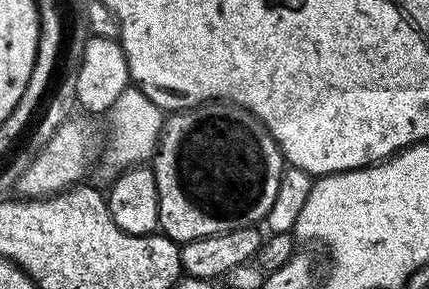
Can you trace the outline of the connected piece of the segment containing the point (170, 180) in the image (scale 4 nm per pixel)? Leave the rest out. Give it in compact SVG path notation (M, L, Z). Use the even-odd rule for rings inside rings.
M216 100L189 110L176 110L164 117L153 169L159 197L159 230L182 244L221 232L233 232L233 228L259 226L277 197L285 159L274 136L254 114L243 106Z

